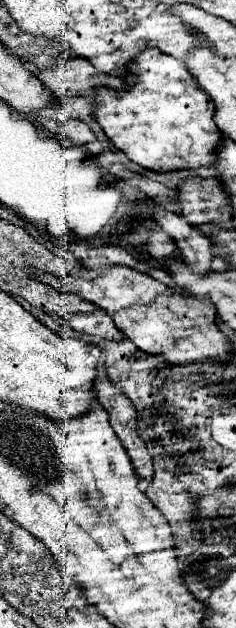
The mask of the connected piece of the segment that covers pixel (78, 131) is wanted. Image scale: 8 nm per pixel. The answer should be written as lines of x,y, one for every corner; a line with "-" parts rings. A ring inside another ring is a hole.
72,120
72,122
64,124
64,128
60,126
60,128
58,128
58,134
62,134
64,130
66,130
66,136
68,136
72,142
76,142
76,144
88,144
88,142
94,140
94,134
92,134
90,128
88,128
86,124
82,124
82,122

